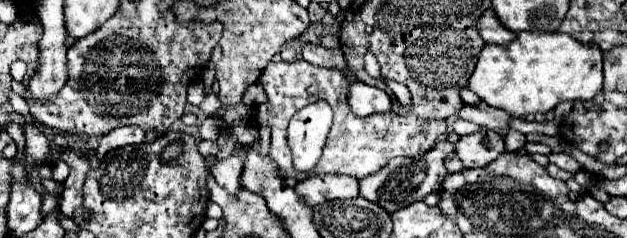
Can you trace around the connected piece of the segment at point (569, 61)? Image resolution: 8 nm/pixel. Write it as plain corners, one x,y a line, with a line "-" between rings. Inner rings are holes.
517,33
507,45
485,45
469,79
469,89
485,103
523,119
547,113
561,101
593,99
601,87
603,51
595,43
583,45
565,33

